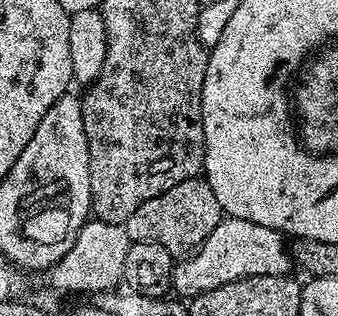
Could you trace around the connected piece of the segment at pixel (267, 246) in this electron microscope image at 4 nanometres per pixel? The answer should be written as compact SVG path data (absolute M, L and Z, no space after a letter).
M225 217L212 230L194 253L175 263L172 288L179 297L193 298L242 277L258 275L287 275L294 266L287 252L285 237L270 227L260 226L248 219Z

